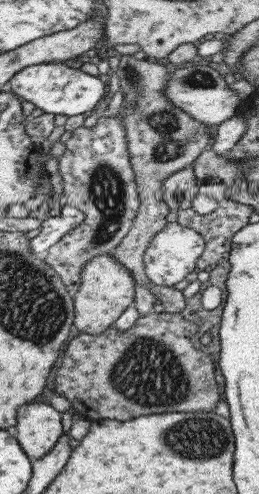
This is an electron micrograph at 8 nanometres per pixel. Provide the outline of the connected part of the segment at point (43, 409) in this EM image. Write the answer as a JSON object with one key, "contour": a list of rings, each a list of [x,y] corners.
{"contour":[[[30,403],[18,407],[16,413],[16,442],[32,459],[40,459],[55,446],[63,435],[60,412],[44,403]]]}

